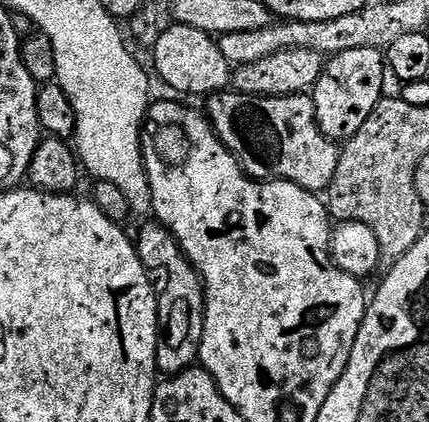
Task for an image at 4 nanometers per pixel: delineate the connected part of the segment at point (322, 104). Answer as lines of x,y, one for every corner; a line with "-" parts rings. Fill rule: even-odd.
379,48
342,50
325,63
324,73
312,89
316,120
325,134
355,134
384,97
385,53

